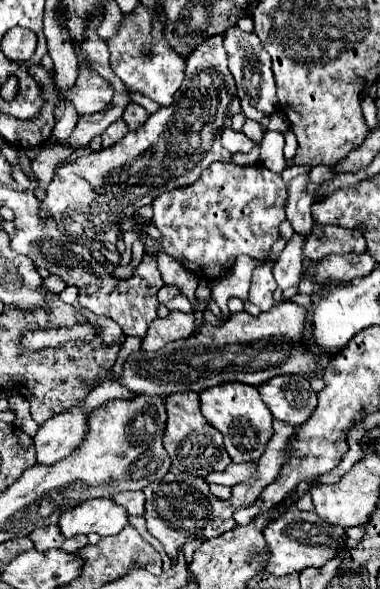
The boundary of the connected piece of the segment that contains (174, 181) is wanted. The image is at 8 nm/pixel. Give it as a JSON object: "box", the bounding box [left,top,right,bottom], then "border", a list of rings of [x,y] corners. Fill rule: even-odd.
{"box":[40,36,240,244],"border":[[[222,36],[208,38],[204,40],[204,44],[194,48],[194,52],[186,60],[186,76],[174,96],[174,102],[168,108],[160,108],[158,112],[150,114],[136,132],[128,132],[116,146],[100,150],[98,156],[92,156],[94,162],[88,156],[88,176],[54,174],[42,202],[40,218],[52,218],[56,222],[56,228],[60,228],[60,232],[64,232],[66,240],[72,244],[116,242],[116,234],[122,222],[130,218],[138,208],[150,204],[160,192],[168,192],[172,188],[182,188],[196,182],[204,168],[208,168],[212,162],[232,162],[232,154],[222,148],[220,132],[224,130],[228,120],[240,112],[240,102],[226,58],[228,56],[222,44]]]}

